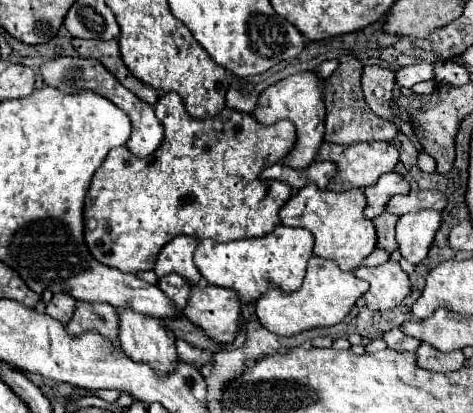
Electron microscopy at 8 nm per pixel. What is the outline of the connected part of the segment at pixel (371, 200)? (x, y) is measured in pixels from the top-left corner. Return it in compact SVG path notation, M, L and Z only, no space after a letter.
M394 172L382 174L382 176L376 180L376 184L372 184L372 186L368 186L368 188L364 190L366 200L368 200L368 206L366 206L366 210L364 210L364 216L370 218L370 220L376 218L378 214L384 212L386 202L388 202L392 196L396 196L396 194L408 194L408 192L410 192L410 184L408 184L404 178L400 178L400 176L394 174Z

